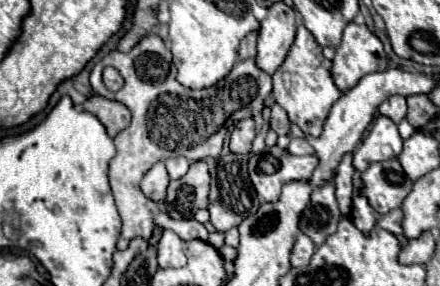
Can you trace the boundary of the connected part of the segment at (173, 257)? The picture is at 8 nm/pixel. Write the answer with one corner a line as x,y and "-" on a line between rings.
169,229
163,231
163,237
157,245
157,263
161,269
165,267
183,267
183,263
187,263
185,251
183,251
185,243

